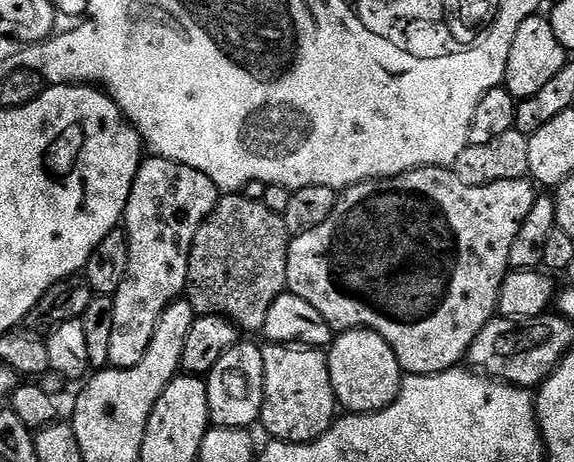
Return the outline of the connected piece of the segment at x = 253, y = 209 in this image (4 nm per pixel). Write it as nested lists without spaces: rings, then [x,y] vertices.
[[[227,193],[220,198],[203,224],[191,237],[185,255],[185,299],[196,316],[220,315],[235,324],[240,332],[258,332],[265,321],[265,313],[275,298],[285,291],[287,262],[285,248],[289,242],[282,215],[270,212],[258,198],[246,199],[243,193]]]

